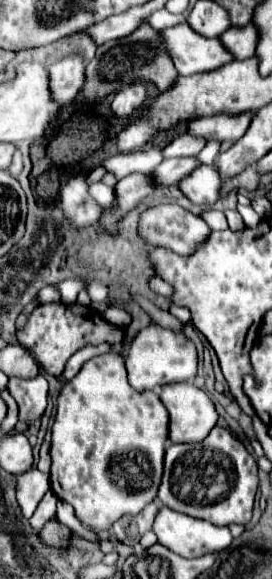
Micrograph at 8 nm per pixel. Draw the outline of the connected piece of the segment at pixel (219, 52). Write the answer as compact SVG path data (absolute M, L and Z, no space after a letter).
M187 24L163 28L159 34L163 36L165 50L181 76L217 70L233 60L217 38L205 38L193 32Z

